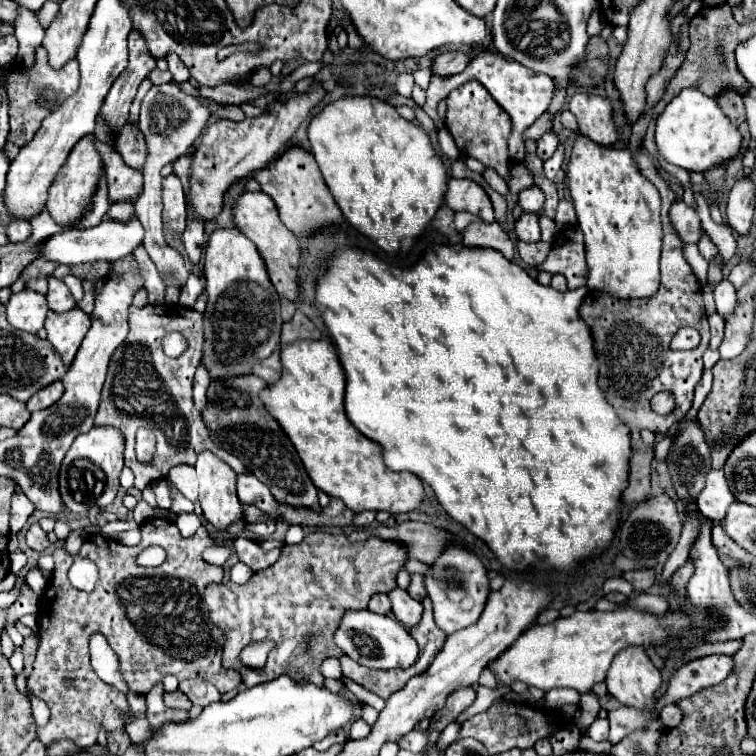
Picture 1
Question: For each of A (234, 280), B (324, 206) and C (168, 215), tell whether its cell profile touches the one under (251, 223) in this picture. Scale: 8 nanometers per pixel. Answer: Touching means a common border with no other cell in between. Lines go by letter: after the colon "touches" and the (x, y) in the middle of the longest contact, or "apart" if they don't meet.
A: touches (261, 258)
B: touches (279, 215)
C: apart

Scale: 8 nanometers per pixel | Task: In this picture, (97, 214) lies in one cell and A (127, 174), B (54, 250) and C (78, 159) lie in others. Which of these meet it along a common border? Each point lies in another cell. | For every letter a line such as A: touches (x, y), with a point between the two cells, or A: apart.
A: touches (106, 187)
B: touches (92, 226)
C: touches (92, 201)

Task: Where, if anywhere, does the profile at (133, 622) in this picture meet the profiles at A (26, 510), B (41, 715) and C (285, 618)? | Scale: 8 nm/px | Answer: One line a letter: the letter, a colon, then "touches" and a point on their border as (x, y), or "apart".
A: apart
B: touches (45, 704)
C: touches (220, 629)

